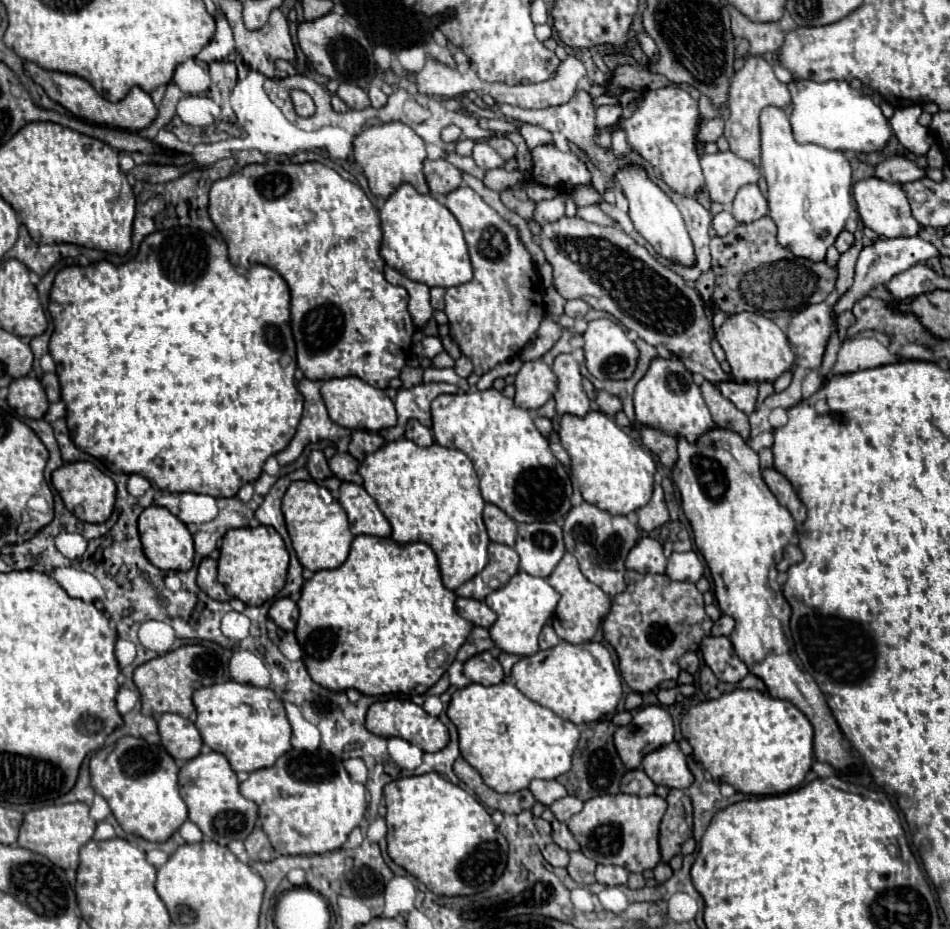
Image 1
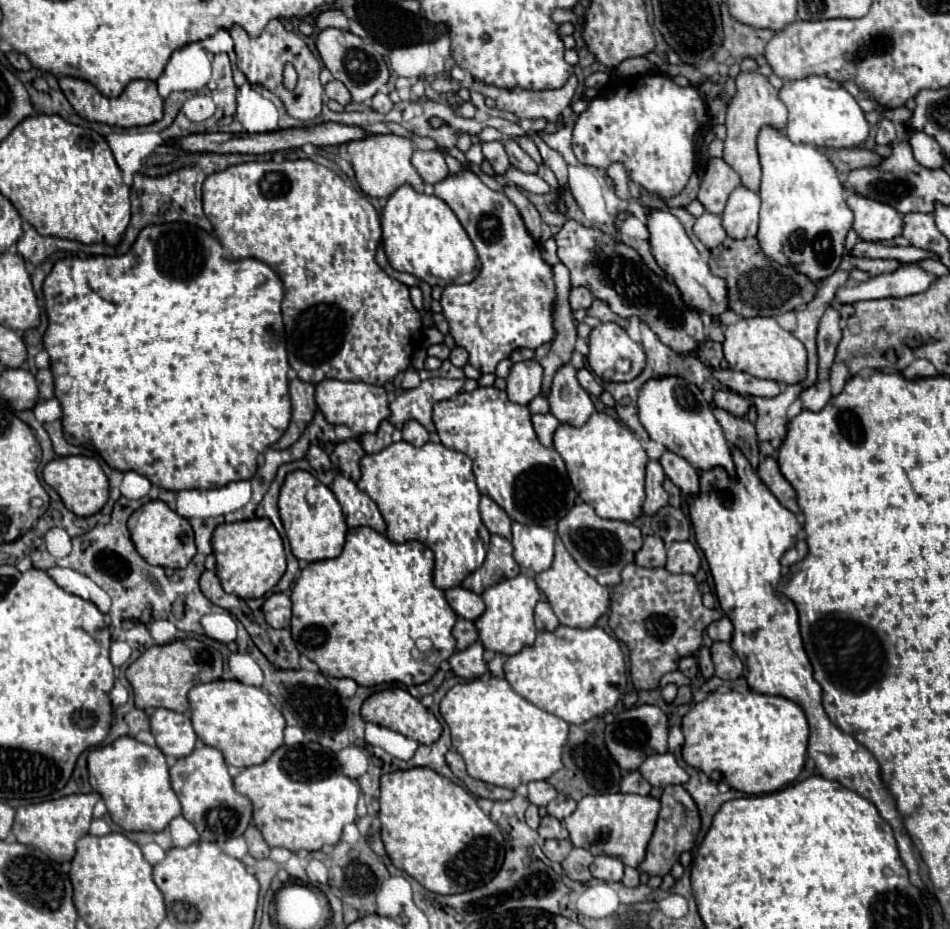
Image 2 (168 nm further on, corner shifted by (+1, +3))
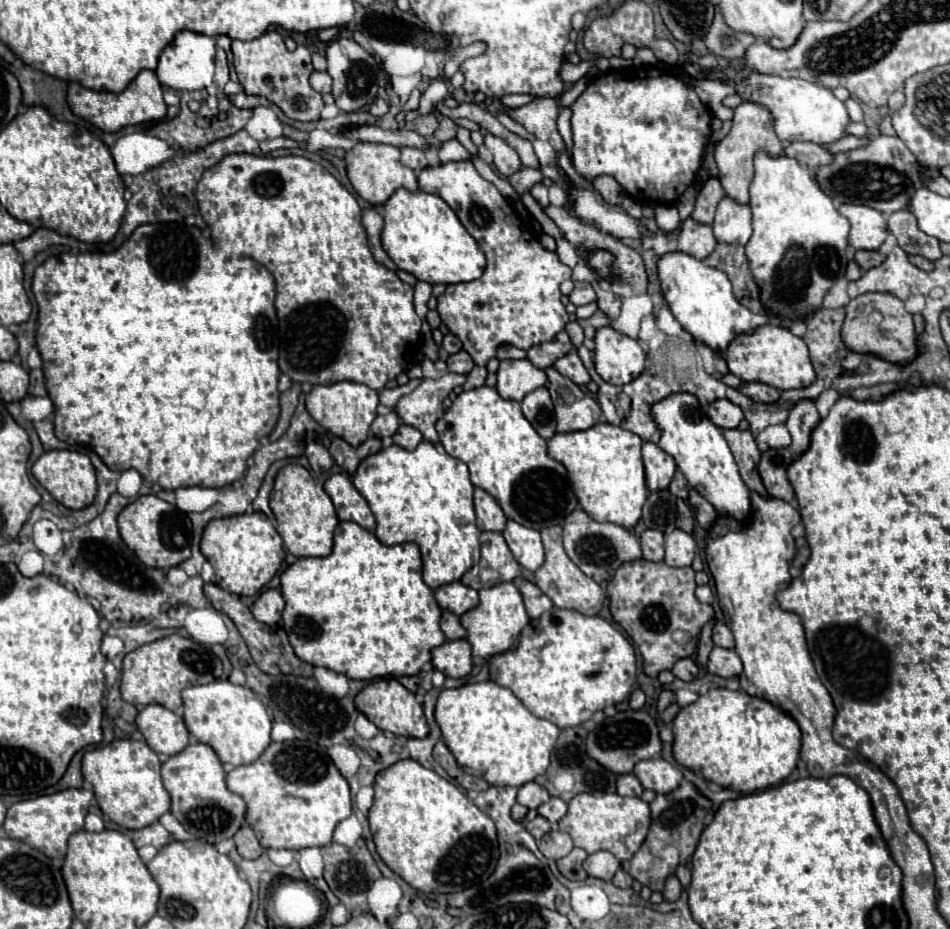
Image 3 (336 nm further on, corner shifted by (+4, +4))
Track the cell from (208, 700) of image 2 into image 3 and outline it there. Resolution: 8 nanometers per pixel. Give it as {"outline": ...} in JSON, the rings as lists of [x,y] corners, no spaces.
{"outline":[[[214,680],[204,686],[190,686],[182,690],[184,724],[188,732],[216,752],[220,762],[234,766],[252,764],[268,748],[272,722],[264,704],[246,686],[236,686],[228,680]]]}

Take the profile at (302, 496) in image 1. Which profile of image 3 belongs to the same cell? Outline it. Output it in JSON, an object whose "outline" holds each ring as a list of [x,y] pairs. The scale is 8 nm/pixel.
{"outline":[[[288,464],[284,466],[276,480],[274,488],[270,492],[270,508],[276,516],[276,530],[284,540],[284,546],[294,556],[328,556],[332,552],[332,538],[334,528],[338,524],[334,504],[330,496],[324,492],[322,486],[316,484],[312,474],[300,466],[300,464]]]}

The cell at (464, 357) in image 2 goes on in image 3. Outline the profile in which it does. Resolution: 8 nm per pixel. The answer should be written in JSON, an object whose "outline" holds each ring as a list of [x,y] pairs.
{"outline":[[[446,334],[444,340],[442,340],[442,348],[444,348],[446,354],[456,354],[456,352],[462,350],[462,342],[458,340],[458,336],[454,336],[454,334]]]}

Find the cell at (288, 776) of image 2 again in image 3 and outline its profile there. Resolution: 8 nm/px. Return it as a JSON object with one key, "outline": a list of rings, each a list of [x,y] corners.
{"outline":[[[272,742],[256,762],[226,774],[226,786],[246,800],[246,820],[264,848],[326,846],[332,842],[336,824],[352,814],[346,778],[314,742]]]}

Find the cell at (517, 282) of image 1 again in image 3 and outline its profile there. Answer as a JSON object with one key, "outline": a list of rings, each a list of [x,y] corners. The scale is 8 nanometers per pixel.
{"outline":[[[470,160],[426,166],[418,174],[418,186],[422,192],[440,196],[456,212],[488,260],[482,278],[468,284],[448,284],[446,292],[438,296],[442,322],[462,340],[464,350],[478,366],[486,366],[500,344],[528,350],[564,330],[568,312],[560,302],[560,284],[572,276],[572,270],[558,260],[556,252],[542,248],[528,234],[512,204],[478,174]]]}

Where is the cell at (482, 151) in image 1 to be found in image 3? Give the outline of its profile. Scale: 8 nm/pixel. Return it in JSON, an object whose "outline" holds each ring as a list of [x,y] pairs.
{"outline":[[[488,134],[488,136],[484,138],[484,144],[486,144],[488,150],[492,152],[494,164],[496,164],[496,168],[498,168],[498,172],[500,172],[502,176],[512,176],[514,172],[518,172],[518,170],[522,168],[522,162],[520,162],[518,154],[516,154],[504,140],[500,140],[500,138]]]}

